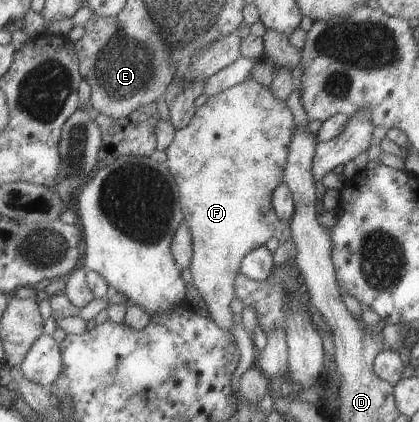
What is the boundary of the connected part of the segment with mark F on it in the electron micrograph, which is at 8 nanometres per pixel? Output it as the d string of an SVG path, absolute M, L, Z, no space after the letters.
M248 78L226 90L220 91L218 94L200 100L190 122L184 128L175 131L170 144L163 150L166 155L164 164L173 176L175 186L178 187L178 202L183 214L183 220L187 222L187 227L190 229L192 258L188 269L191 272L193 285L200 293L202 300L204 300L207 306L207 314L212 317L214 324L217 324L218 328L226 331L229 335L232 335L234 321L232 319L233 313L230 311L228 304L235 297L233 282L239 271L241 258L246 256L247 252L264 245L269 238L277 238L280 243L291 239L290 222L280 220L276 216L271 203L271 192L283 180L284 165L288 156L288 145L291 143L294 133L294 120L288 107L283 102L276 100L268 87L261 85L252 78Z

